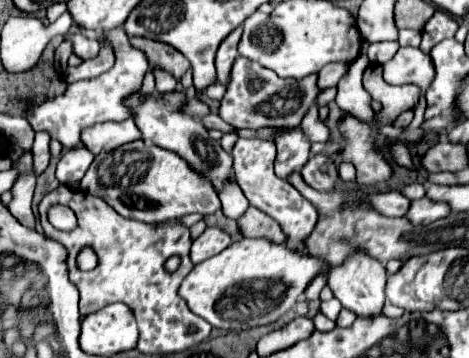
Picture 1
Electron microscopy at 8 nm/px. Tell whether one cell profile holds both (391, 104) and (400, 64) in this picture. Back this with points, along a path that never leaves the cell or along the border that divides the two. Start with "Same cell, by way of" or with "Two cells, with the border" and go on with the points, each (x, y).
Two cells, with the border (381, 65), (383, 70), (383, 79), (388, 84), (415, 84), (421, 88), (421, 91)

